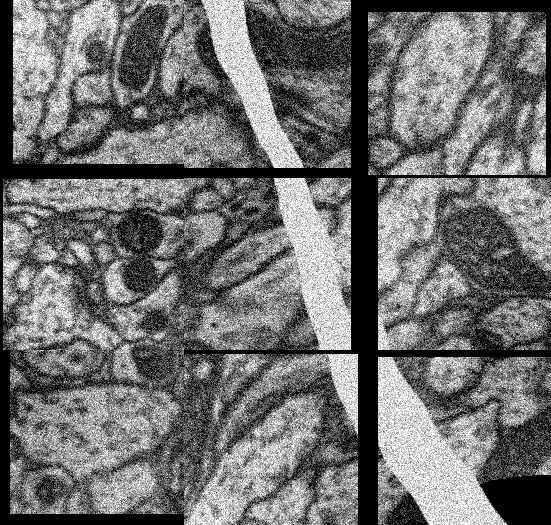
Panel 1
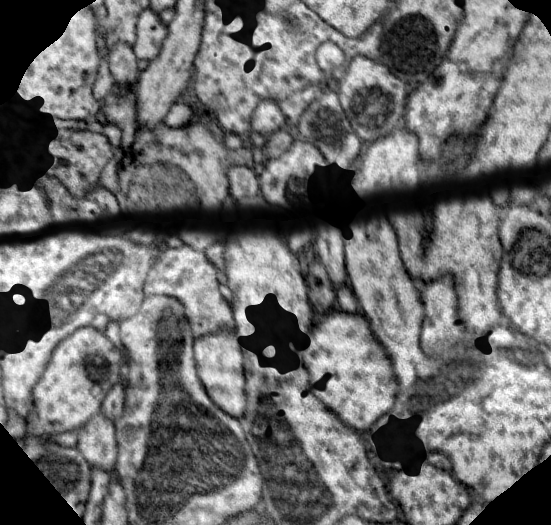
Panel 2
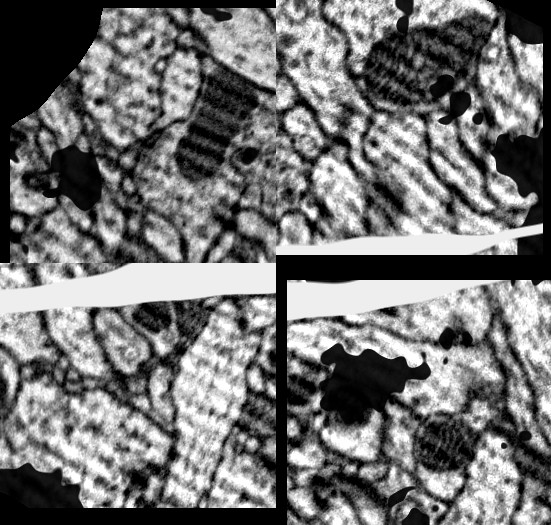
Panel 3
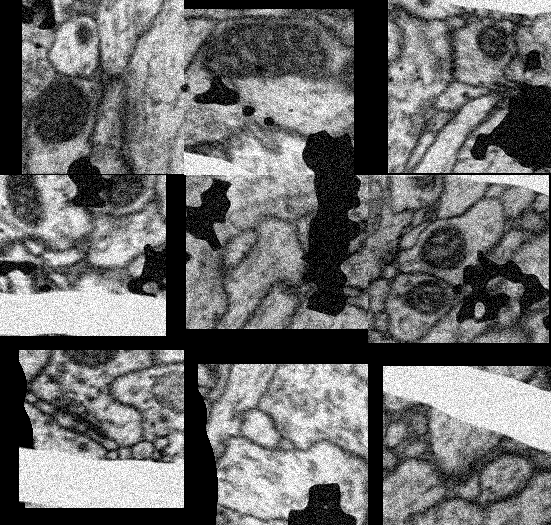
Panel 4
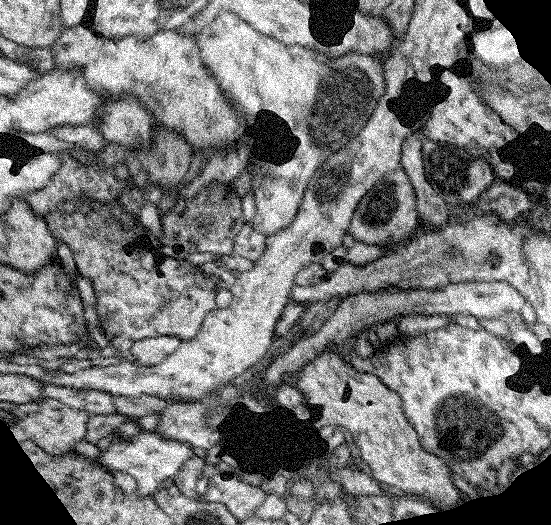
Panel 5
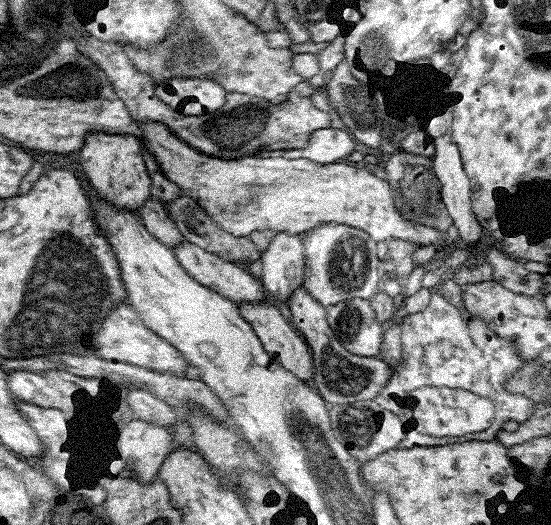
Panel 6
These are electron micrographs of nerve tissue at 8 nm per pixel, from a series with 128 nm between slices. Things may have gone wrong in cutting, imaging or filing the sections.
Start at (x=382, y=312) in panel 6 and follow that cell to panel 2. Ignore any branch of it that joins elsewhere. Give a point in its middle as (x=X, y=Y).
(x=278, y=143)

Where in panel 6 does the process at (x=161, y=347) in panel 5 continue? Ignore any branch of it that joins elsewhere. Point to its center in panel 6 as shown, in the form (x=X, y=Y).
(x=330, y=145)

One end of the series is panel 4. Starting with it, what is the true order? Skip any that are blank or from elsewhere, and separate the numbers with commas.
4, 2, 6, 1, 3, 5

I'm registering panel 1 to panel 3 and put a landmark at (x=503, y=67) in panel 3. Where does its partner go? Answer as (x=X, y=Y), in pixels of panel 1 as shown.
(x=529, y=315)

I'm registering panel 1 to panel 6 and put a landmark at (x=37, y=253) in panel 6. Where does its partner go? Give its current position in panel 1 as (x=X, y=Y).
(x=505, y=220)

